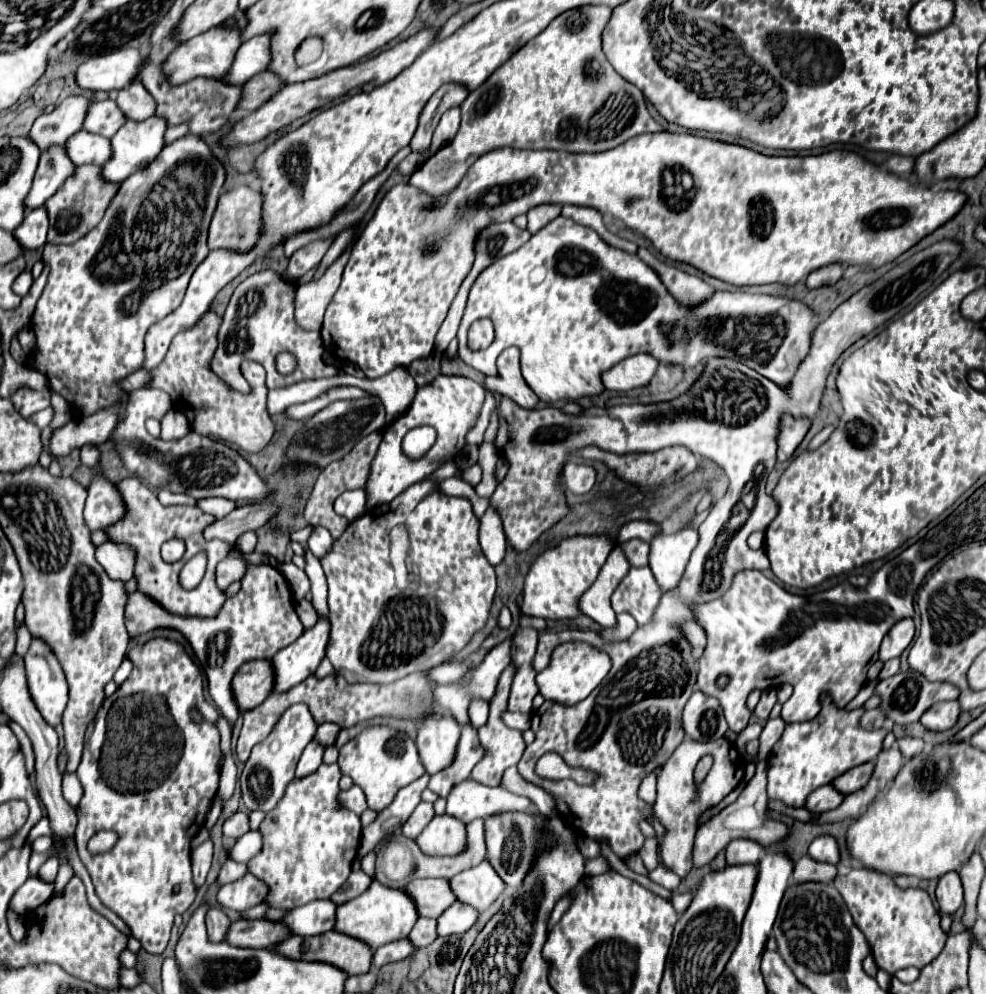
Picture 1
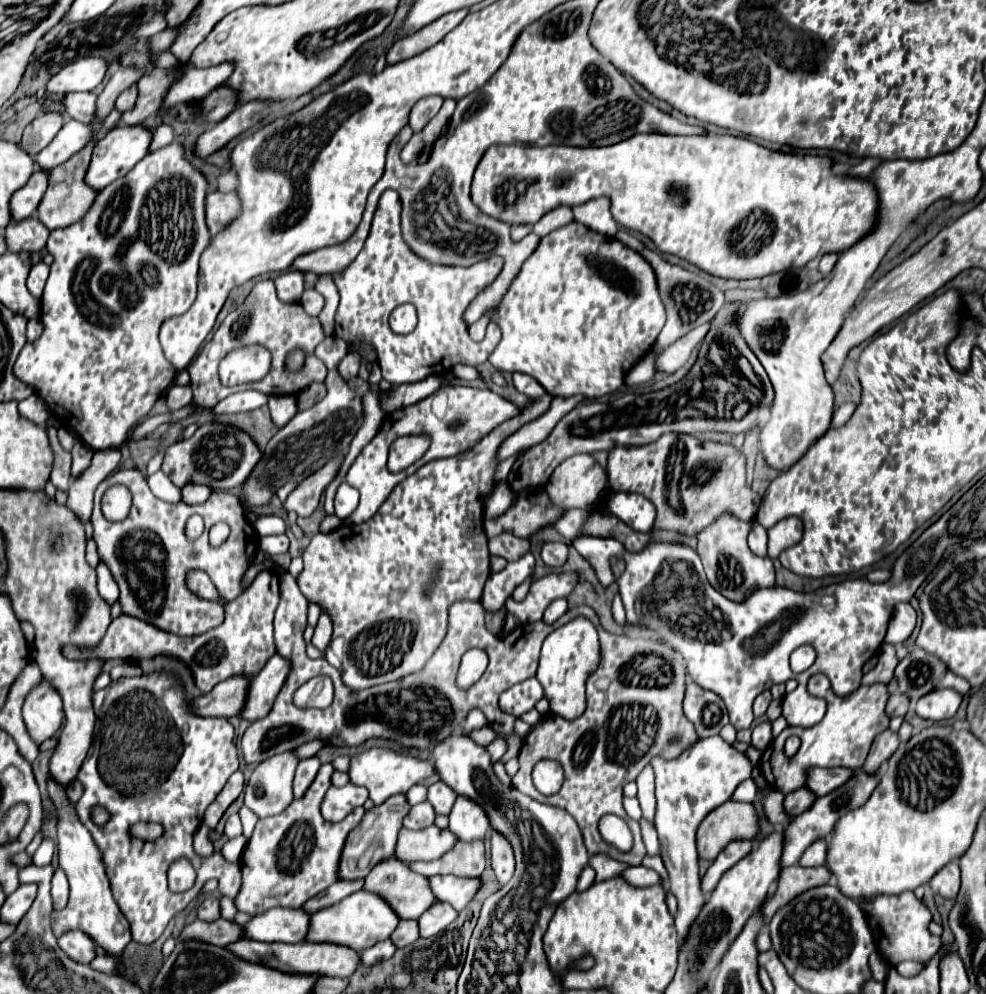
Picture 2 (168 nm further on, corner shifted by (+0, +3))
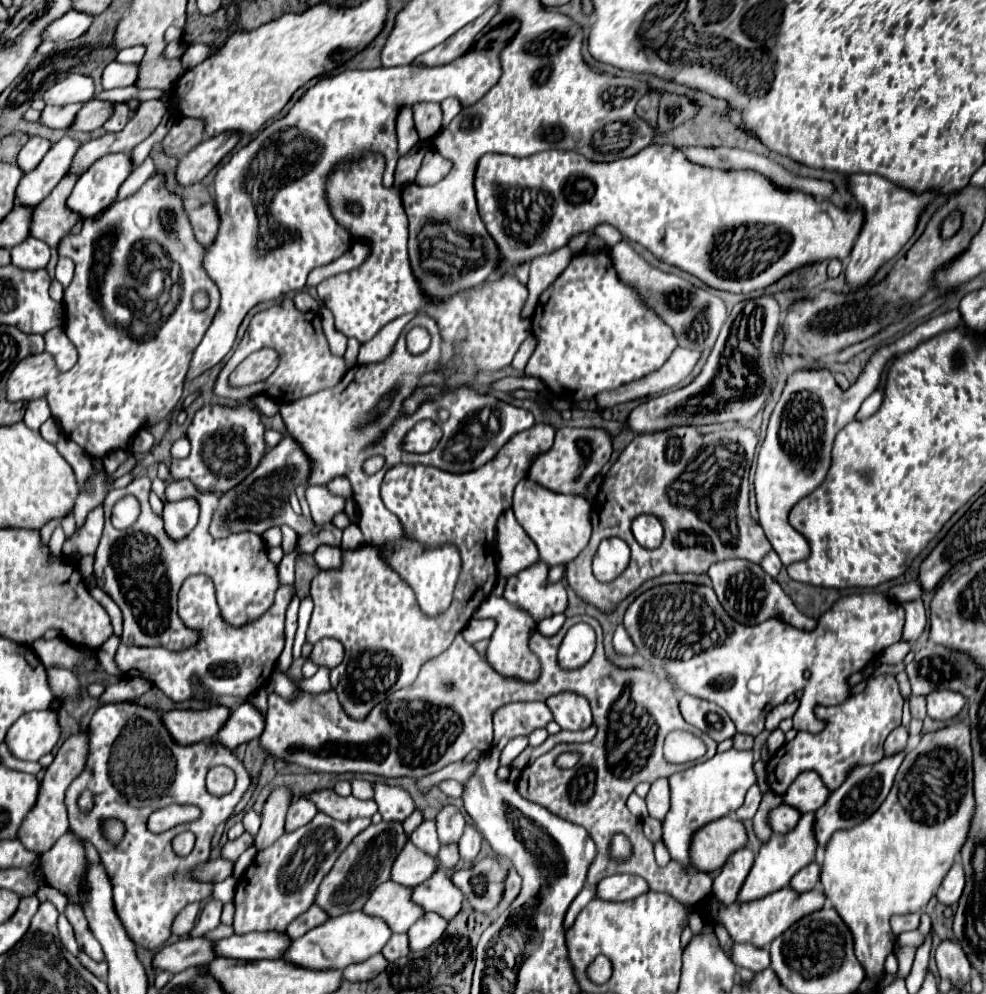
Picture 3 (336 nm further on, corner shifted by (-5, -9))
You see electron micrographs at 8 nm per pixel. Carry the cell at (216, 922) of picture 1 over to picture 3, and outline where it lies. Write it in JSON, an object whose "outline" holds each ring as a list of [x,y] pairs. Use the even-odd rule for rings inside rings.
{"outline":[[[211,898],[211,900],[203,906],[201,916],[199,916],[199,922],[195,924],[191,936],[203,936],[203,934],[207,934],[209,930],[217,928],[217,926],[219,926],[219,918],[221,918],[221,906],[223,906],[221,900]]]}

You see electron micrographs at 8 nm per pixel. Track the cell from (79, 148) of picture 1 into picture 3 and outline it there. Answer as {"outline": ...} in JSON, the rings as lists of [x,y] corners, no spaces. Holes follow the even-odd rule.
{"outline":[[[65,136],[57,144],[51,146],[51,150],[45,154],[41,164],[25,174],[21,178],[21,184],[17,186],[17,204],[19,206],[37,206],[43,198],[49,196],[49,192],[59,184],[59,180],[67,174],[73,154],[81,142]]]}

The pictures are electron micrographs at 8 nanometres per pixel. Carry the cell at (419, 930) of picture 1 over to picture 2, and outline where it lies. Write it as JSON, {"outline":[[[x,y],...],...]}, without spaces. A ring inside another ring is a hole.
{"outline":[[[400,920],[398,928],[396,928],[394,934],[390,936],[390,940],[392,940],[398,948],[406,948],[408,944],[416,942],[418,938],[420,938],[418,920]]]}

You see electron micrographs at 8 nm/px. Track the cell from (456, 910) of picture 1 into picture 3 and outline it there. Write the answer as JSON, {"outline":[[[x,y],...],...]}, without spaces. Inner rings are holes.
{"outline":[[[425,912],[421,916],[421,920],[417,920],[417,924],[413,924],[413,928],[409,928],[407,936],[409,936],[409,950],[417,952],[417,950],[425,950],[429,948],[437,938],[443,936],[447,928],[447,920],[437,916],[435,912]]]}

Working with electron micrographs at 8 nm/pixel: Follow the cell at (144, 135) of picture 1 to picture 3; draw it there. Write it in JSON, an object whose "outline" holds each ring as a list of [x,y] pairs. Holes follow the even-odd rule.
{"outline":[[[107,154],[97,160],[75,184],[67,208],[83,220],[97,216],[117,196],[119,186],[131,174],[131,160],[127,154]]]}

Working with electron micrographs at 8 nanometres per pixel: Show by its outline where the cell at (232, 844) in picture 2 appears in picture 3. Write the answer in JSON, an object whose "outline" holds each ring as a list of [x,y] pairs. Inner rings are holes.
{"outline":[[[223,858],[209,860],[201,868],[193,868],[193,872],[191,872],[193,880],[197,880],[197,882],[221,882],[231,874],[233,874],[233,864]]]}

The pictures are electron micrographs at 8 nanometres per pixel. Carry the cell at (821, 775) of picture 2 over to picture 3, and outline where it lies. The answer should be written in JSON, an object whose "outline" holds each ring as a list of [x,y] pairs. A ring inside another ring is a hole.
{"outline":[[[801,772],[785,792],[783,802],[797,808],[801,814],[819,810],[829,796],[829,790],[815,772]]]}

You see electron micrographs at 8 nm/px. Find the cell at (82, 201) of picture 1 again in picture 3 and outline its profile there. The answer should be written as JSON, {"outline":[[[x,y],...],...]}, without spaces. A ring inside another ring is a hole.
{"outline":[[[65,176],[53,192],[33,208],[29,234],[33,234],[37,240],[43,240],[49,248],[55,248],[65,234],[79,222],[79,218],[67,208],[67,198],[75,186],[75,176]]]}

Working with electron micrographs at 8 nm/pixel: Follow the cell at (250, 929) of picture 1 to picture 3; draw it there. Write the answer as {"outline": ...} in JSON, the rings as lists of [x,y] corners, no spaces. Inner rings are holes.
{"outline":[[[181,938],[175,944],[165,946],[153,956],[155,970],[167,970],[179,974],[193,966],[203,966],[215,958],[213,942],[207,938]]]}

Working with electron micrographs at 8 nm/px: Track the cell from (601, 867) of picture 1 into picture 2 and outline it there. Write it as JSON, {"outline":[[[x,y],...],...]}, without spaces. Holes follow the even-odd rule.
{"outline":[[[586,866],[584,870],[582,870],[582,874],[580,874],[580,878],[578,878],[578,892],[584,892],[586,888],[590,888],[592,886],[592,882],[594,882],[594,868],[590,868],[590,866]]]}

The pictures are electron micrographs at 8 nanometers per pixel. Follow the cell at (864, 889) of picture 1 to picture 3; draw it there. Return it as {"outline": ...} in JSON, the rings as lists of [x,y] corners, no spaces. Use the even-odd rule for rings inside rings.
{"outline":[[[905,914],[905,916],[893,916],[891,918],[891,930],[893,934],[901,934],[907,930],[917,930],[919,926],[919,914]]]}

